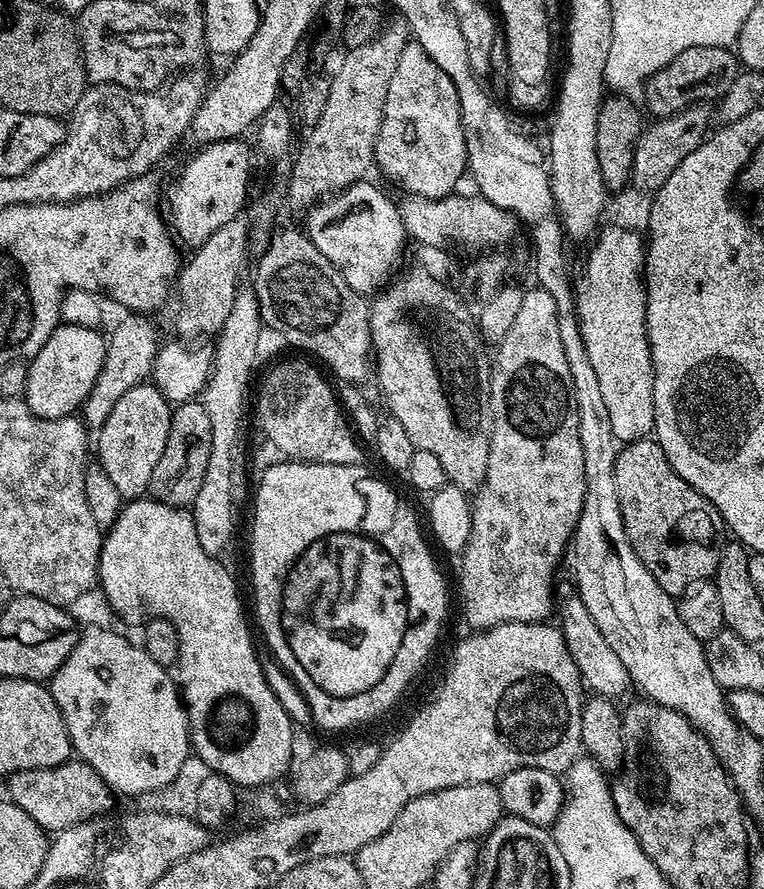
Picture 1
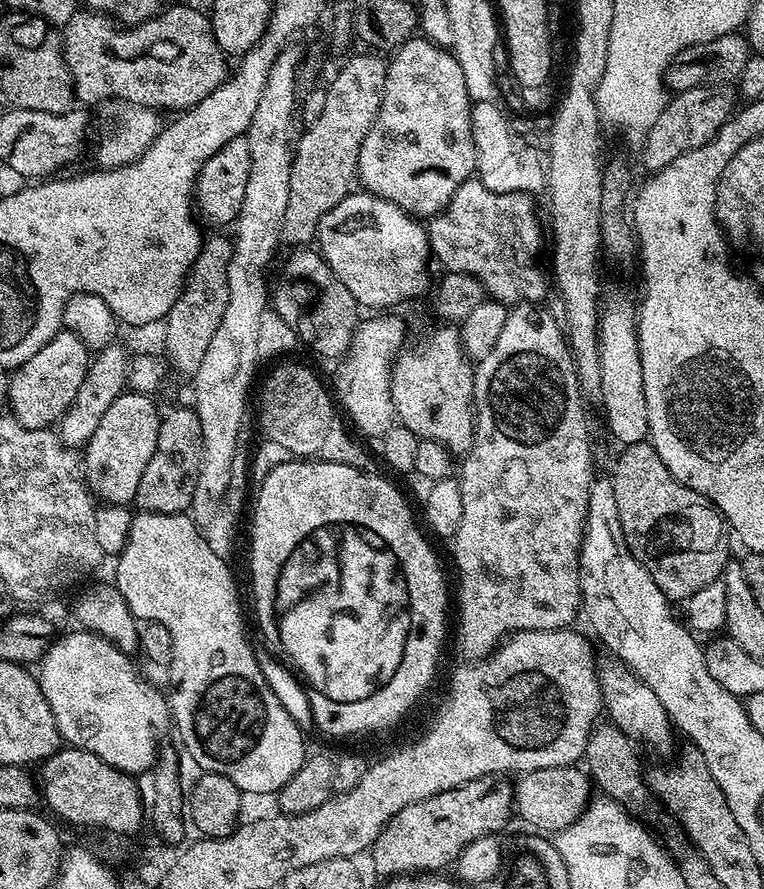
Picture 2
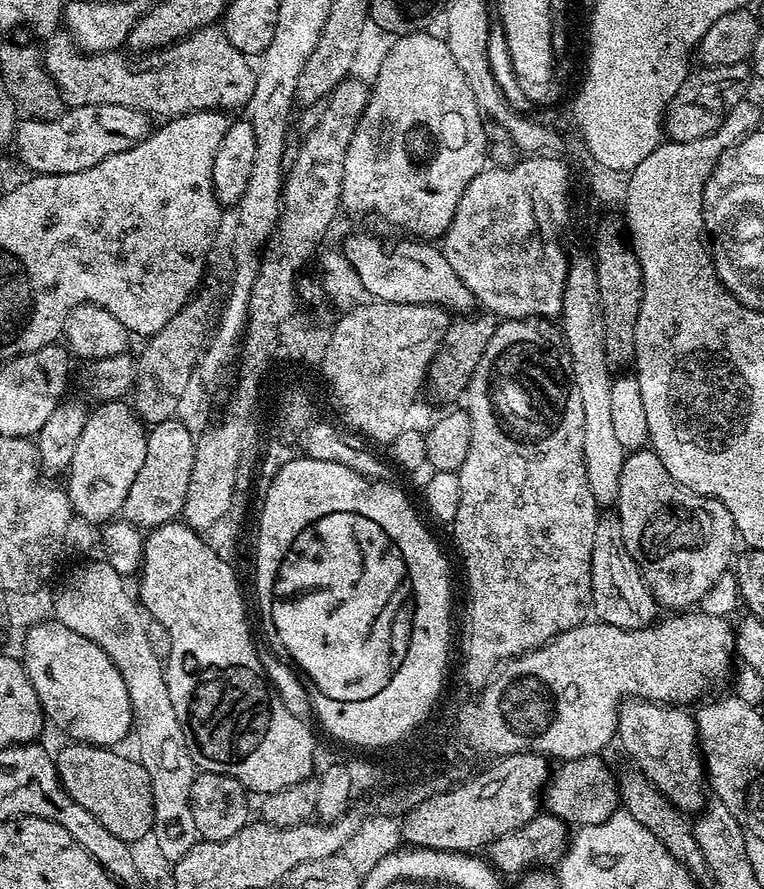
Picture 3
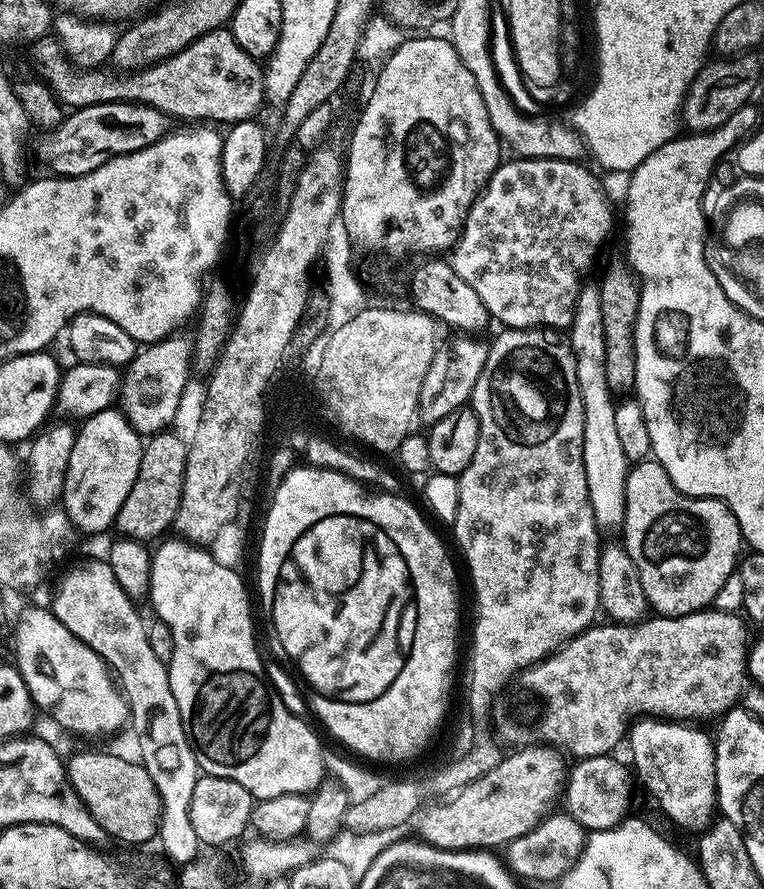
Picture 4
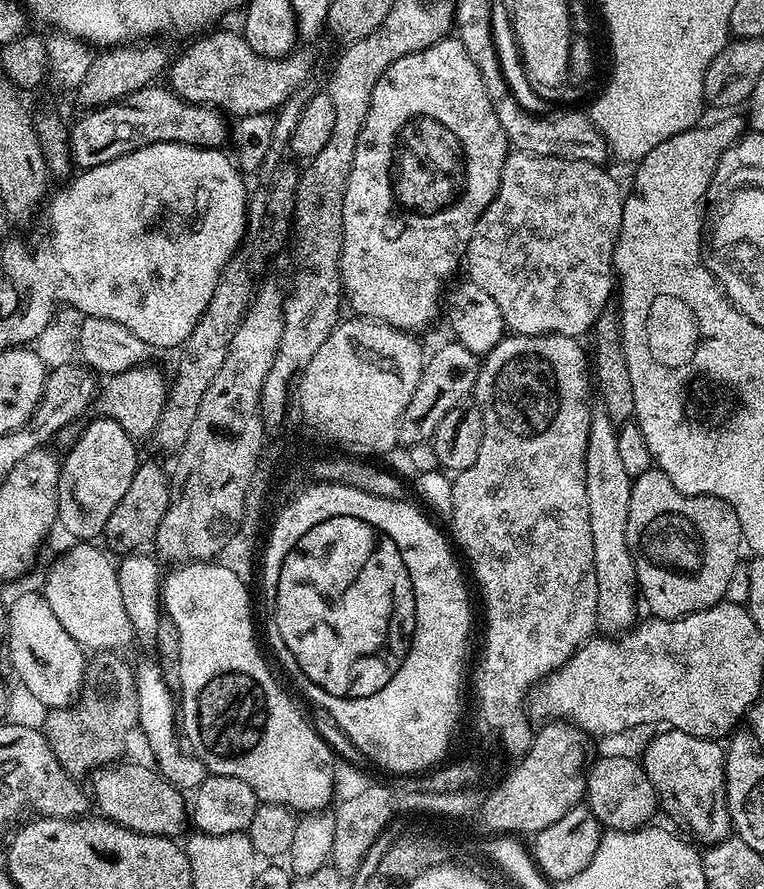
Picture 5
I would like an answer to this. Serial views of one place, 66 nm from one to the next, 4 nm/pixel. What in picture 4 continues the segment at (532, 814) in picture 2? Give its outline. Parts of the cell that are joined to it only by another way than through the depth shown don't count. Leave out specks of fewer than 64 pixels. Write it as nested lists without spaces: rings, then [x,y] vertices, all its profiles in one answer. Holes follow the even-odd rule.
[[[615,755],[586,756],[571,765],[564,795],[563,803],[568,803],[567,815],[572,816],[589,833],[605,832],[611,828],[618,828],[629,819],[632,808],[632,784],[634,776],[629,765],[615,760]]]

